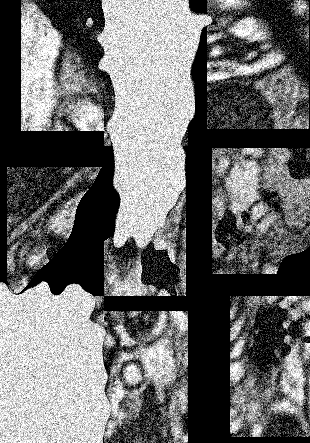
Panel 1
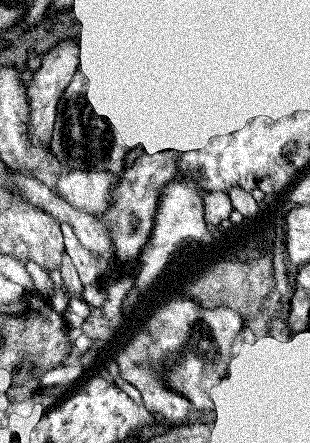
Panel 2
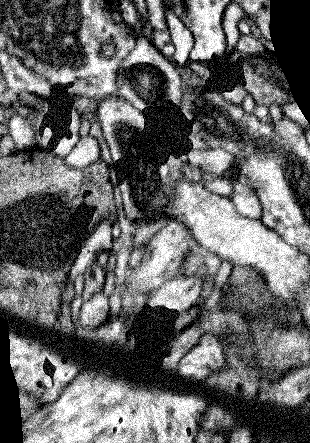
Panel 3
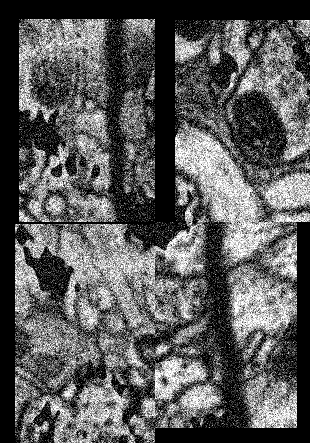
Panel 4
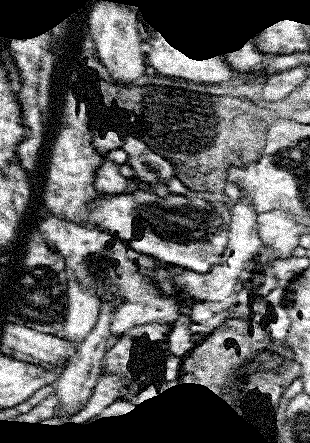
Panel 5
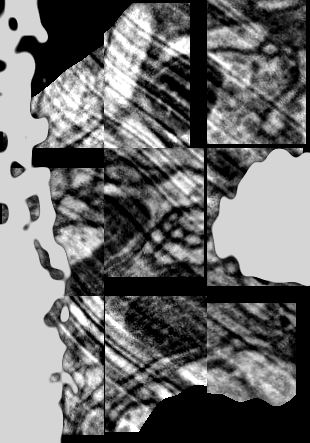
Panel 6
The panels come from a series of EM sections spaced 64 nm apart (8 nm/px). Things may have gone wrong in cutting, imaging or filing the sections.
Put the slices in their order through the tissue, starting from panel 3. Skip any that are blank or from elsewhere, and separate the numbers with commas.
3, 1, 4, 6, 2, 5

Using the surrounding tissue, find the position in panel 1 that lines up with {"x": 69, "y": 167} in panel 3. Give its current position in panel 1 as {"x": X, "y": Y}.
{"x": 269, "y": 157}

